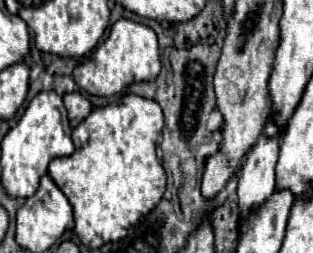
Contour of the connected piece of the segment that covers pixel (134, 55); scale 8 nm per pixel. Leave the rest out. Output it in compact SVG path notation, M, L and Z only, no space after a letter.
M121 18L111 26L107 40L99 44L89 56L85 56L73 68L73 80L89 94L113 96L123 92L133 82L155 80L159 70L161 70L161 62L159 62L157 34L145 24Z

